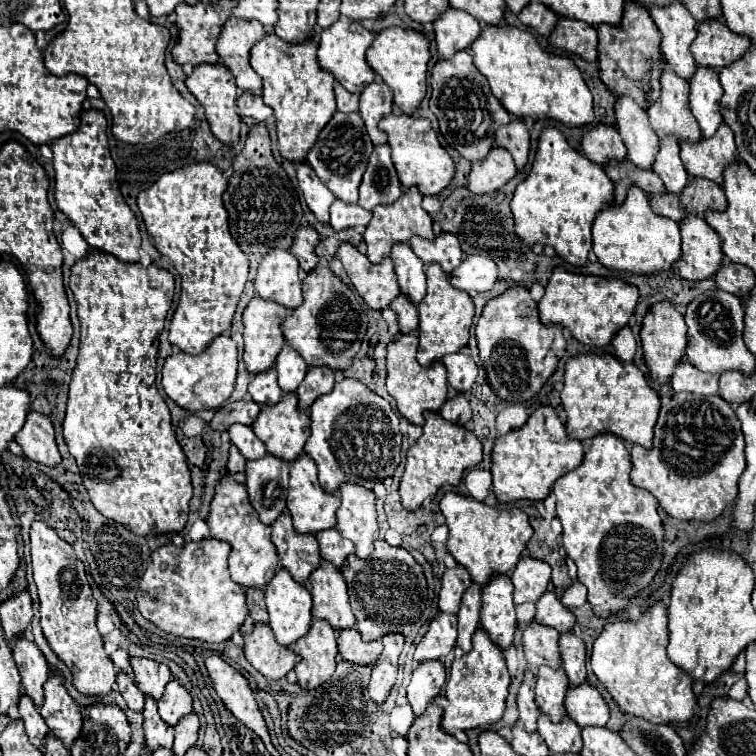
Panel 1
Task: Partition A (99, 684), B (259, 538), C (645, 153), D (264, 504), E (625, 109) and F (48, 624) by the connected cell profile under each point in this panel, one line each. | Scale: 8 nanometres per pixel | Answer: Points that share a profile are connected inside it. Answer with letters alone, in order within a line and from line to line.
A F
B
C E
D

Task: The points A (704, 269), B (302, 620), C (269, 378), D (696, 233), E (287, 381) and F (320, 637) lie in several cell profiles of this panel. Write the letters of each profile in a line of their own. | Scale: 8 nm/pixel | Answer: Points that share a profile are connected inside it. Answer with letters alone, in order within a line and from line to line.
A D
B
C
E
F

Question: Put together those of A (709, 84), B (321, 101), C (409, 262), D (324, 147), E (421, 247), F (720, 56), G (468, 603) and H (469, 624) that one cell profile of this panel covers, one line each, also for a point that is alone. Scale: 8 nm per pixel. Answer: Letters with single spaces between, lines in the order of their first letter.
A
B
C
D
E
F
G H

